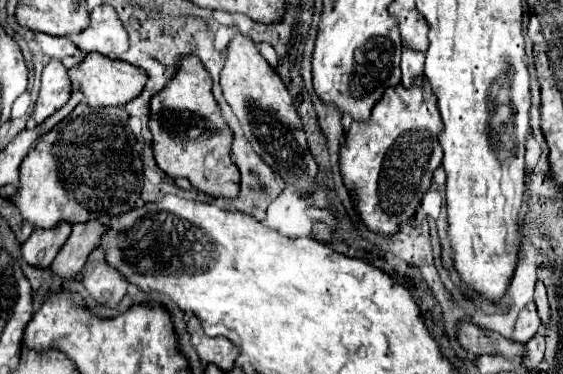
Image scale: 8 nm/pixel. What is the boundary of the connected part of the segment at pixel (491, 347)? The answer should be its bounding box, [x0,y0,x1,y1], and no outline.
[457,321,525,357]

